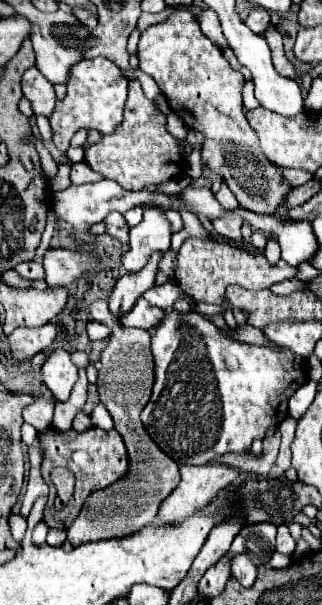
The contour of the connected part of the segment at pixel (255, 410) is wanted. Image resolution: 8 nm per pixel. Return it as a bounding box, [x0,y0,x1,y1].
[140,309,306,465]

